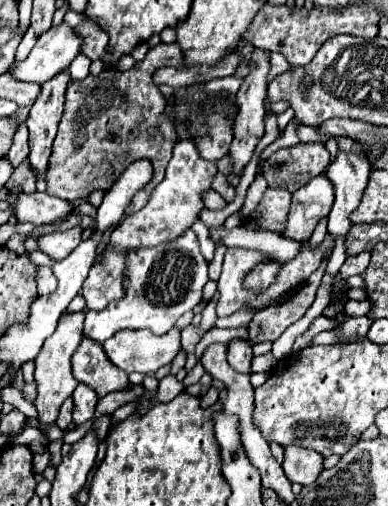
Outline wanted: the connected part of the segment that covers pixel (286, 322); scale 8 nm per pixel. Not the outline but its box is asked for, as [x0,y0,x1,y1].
[249,260,327,342]

